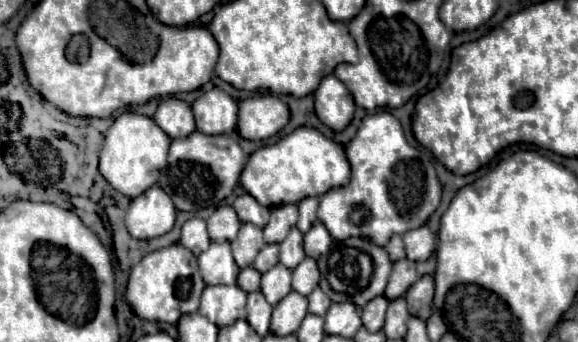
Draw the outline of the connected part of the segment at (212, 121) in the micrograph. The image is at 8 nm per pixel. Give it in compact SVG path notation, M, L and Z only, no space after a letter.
M213 88L193 102L193 114L203 134L227 134L237 124L237 102L225 90Z

